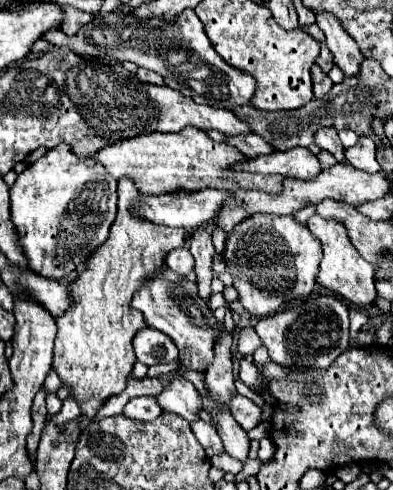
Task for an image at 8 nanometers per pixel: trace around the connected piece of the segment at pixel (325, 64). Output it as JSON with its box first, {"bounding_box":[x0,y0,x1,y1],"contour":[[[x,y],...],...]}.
{"bounding_box":[315,47,333,73],"contour":[[[321,47],[321,53],[317,55],[315,63],[317,63],[317,65],[323,69],[323,73],[329,73],[329,71],[331,71],[331,67],[333,67],[333,57],[329,55],[329,49]]]}

